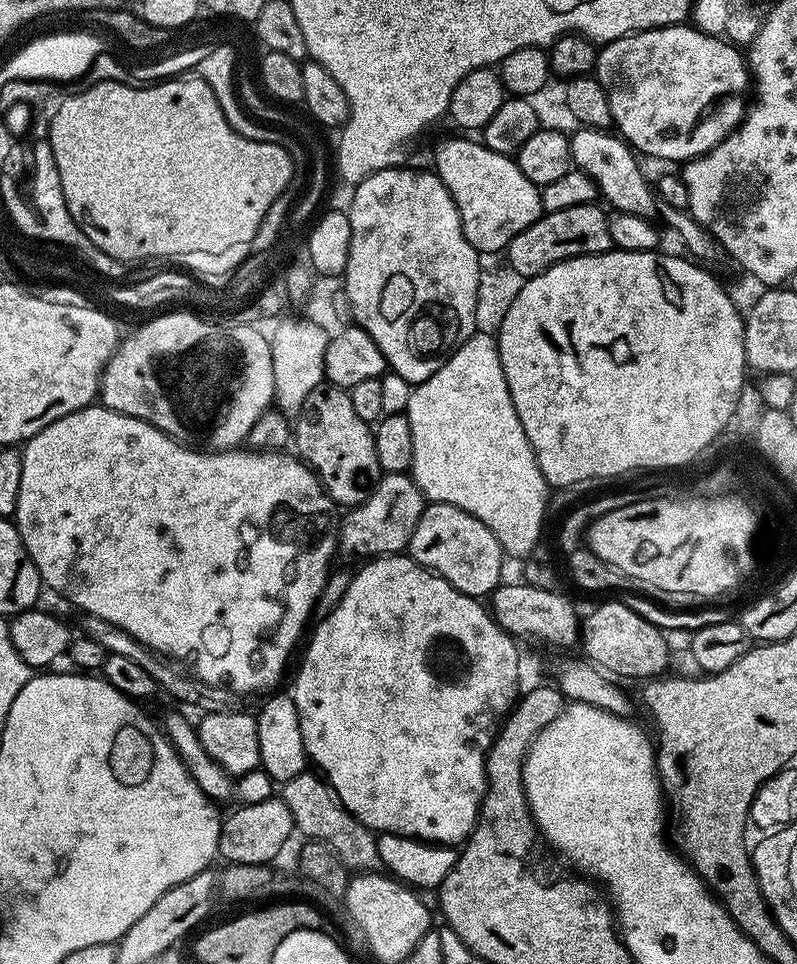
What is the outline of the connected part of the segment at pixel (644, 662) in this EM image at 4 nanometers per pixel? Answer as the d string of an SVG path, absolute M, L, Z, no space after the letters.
M624 603L600 604L588 617L583 617L579 643L584 643L583 655L605 673L616 676L633 676L643 681L667 673L668 640L661 629L640 617Z

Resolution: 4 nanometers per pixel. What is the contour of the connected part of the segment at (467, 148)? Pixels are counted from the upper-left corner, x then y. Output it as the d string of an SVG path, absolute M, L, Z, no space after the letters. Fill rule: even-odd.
M456 134L449 140L444 140L436 148L436 165L434 171L440 180L450 190L454 202L458 206L458 214L462 222L462 230L476 251L481 254L487 252L503 253L515 236L522 234L526 226L530 226L544 212L540 201L540 188L517 166L512 156L503 156L490 150L479 139L467 140L467 135Z

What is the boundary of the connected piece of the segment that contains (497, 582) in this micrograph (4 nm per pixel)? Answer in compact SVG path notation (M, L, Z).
M429 503L425 507L422 518L418 518L418 526L414 526L407 551L422 567L435 572L467 596L491 597L502 583L500 575L504 572L506 553L498 538L494 538L494 534L478 522L478 518L453 504Z

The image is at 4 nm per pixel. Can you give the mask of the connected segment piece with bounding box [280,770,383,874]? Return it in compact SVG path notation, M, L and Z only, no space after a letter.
M305 770L281 785L280 797L292 814L295 831L301 833L303 839L325 844L334 850L336 857L349 871L358 874L381 871L383 864L378 854L375 832L346 811L327 783L319 775L316 776Z

